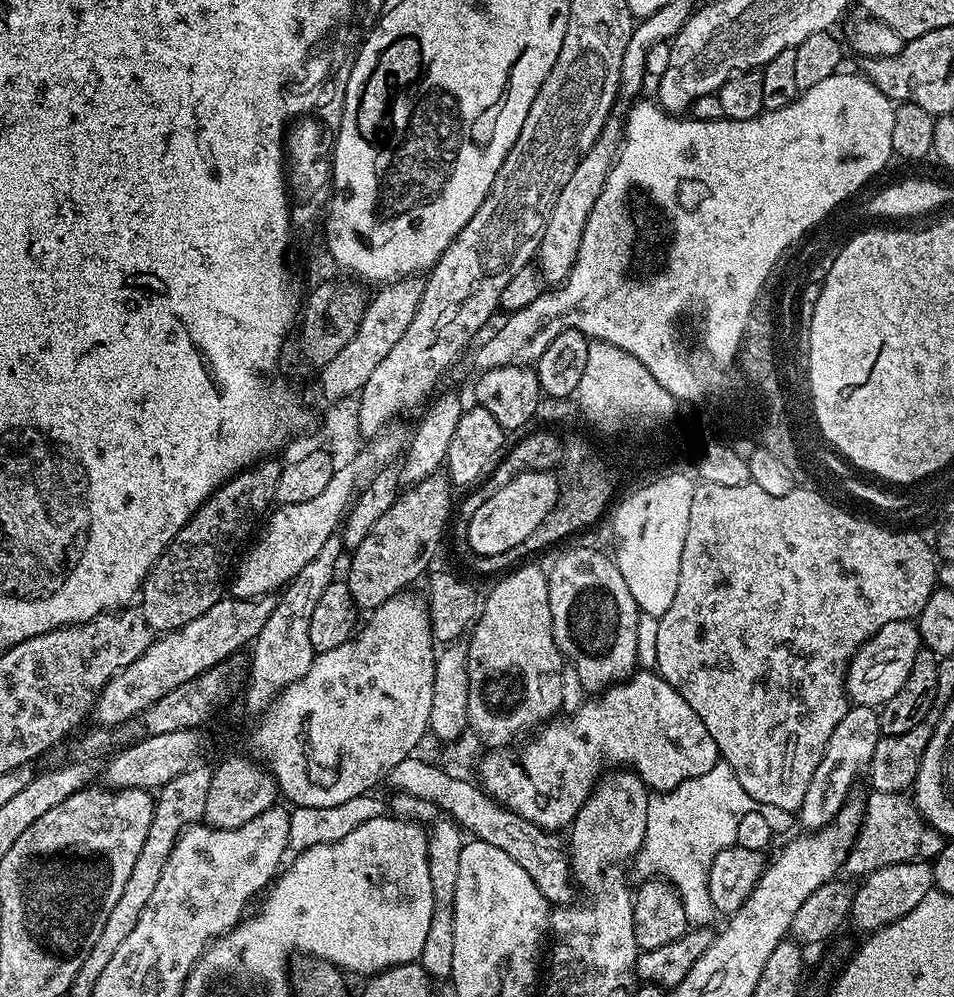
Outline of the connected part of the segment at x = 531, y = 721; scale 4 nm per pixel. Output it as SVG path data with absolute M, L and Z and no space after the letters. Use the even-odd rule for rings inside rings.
M536 562L521 563L497 579L500 581L489 590L488 597L485 600L483 597L482 607L466 640L469 674L469 702L466 705L468 728L482 743L488 744L484 746L492 750L511 745L515 736L523 737L539 729L564 706L562 674L566 661L560 655L552 633L548 574L543 567L540 569L532 563Z

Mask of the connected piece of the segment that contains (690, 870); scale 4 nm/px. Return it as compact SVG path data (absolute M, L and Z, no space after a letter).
M723 762L674 790L649 795L646 838L634 857L637 874L640 878L659 878L673 884L682 898L689 925L711 925L718 913L714 902L710 902L710 866L714 866L714 858L722 850L736 843L739 820L757 808L756 800L742 790L738 774Z

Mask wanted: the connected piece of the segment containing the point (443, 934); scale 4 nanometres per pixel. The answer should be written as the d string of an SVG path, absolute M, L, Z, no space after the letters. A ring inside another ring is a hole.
M439 817L440 820L436 821L432 826L429 825L427 829L427 862L428 869L430 870L430 884L432 894L432 912L430 920L430 928L426 934L425 945L420 951L419 963L426 969L428 975L435 981L440 980L447 981L452 974L452 960L454 956L454 902L455 902L455 890L458 883L458 871L460 865L460 854L465 844L464 834L460 826L449 817Z

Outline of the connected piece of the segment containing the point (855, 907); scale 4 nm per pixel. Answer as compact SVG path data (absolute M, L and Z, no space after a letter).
M911 860L894 866L879 868L863 877L852 893L851 927L861 928L864 934L871 934L893 924L898 918L910 914L926 894L934 891L932 865L926 860Z

